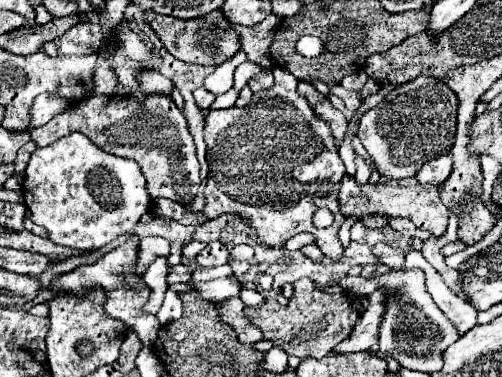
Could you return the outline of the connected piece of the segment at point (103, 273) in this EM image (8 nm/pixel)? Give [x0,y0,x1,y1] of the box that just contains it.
[51,233,161,347]

